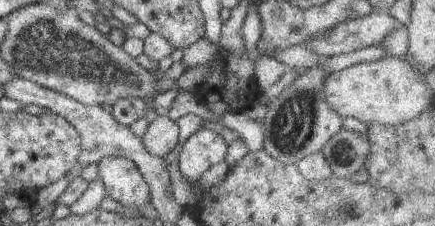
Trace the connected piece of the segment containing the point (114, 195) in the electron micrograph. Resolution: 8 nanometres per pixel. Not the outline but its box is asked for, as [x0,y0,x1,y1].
[98,157,150,209]

